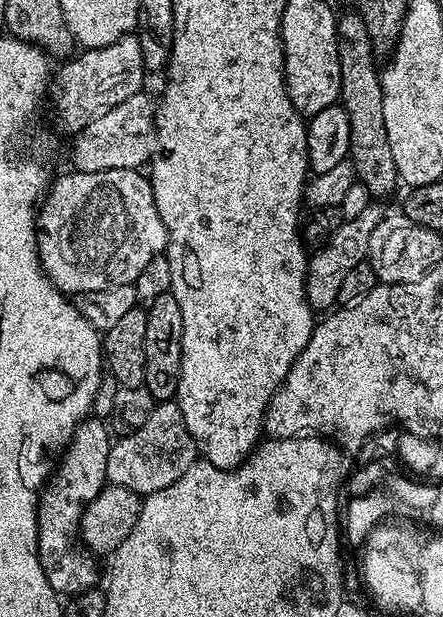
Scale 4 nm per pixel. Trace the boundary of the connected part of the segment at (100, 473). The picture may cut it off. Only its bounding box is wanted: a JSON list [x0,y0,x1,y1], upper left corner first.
[38,419,113,599]

